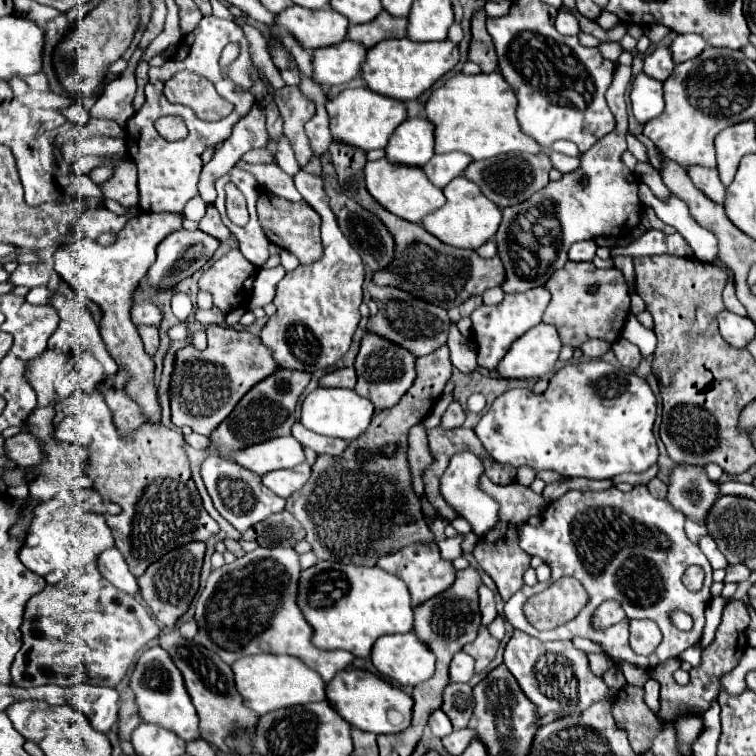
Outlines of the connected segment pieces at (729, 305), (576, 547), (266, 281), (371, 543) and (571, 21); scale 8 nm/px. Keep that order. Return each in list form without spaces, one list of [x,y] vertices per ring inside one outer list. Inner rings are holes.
[[[721,268],[728,276],[727,284],[722,292],[722,298],[726,309],[736,313],[738,315],[742,315],[744,317],[748,316],[748,313],[745,307],[740,303],[738,298],[736,297],[735,286],[733,283],[733,273],[729,269]]]
[[[634,485],[632,491],[624,493],[616,487],[612,489],[606,489],[606,491],[568,491],[564,497],[552,501],[546,511],[542,513],[542,523],[538,527],[532,527],[532,525],[522,525],[518,529],[520,533],[520,547],[528,553],[528,555],[538,555],[542,557],[550,569],[552,569],[552,581],[558,579],[558,577],[576,577],[584,587],[586,591],[600,591],[600,593],[594,593],[594,597],[590,597],[590,603],[578,613],[574,619],[564,623],[562,627],[556,627],[556,629],[550,629],[550,631],[538,631],[536,627],[532,627],[528,619],[524,617],[522,613],[522,605],[524,601],[530,597],[530,593],[536,593],[536,589],[532,587],[522,587],[516,595],[512,595],[506,605],[504,605],[504,617],[506,621],[514,627],[514,629],[520,629],[524,633],[528,633],[530,637],[536,637],[540,641],[554,641],[554,640],[569,640],[569,638],[582,637],[592,639],[596,643],[600,643],[608,655],[612,655],[614,659],[622,659],[622,661],[628,661],[628,663],[634,663],[634,665],[640,665],[644,669],[654,669],[656,665],[664,663],[666,659],[670,657],[678,657],[686,647],[694,645],[700,635],[702,635],[702,629],[704,629],[704,609],[708,607],[710,603],[710,585],[712,585],[712,567],[708,563],[708,559],[704,557],[704,553],[698,549],[696,543],[692,543],[686,533],[684,533],[684,517],[682,513],[678,513],[678,509],[674,509],[672,505],[666,505],[664,499],[656,499],[650,495],[648,487],[646,485]],[[690,565],[700,565],[706,573],[706,579],[704,579],[704,587],[694,593],[694,591],[688,591],[682,583],[682,573],[690,567]],[[608,599],[614,599],[622,605],[626,617],[632,617],[632,619],[660,619],[660,629],[662,629],[662,643],[656,647],[656,651],[648,657],[640,657],[636,655],[630,645],[628,645],[628,619],[612,625],[612,627],[606,627],[606,629],[596,629],[592,625],[592,617],[594,617],[594,611],[602,605],[602,601],[608,601]],[[670,609],[680,609],[684,613],[688,613],[694,621],[694,627],[690,633],[686,631],[678,631],[674,629],[670,623],[668,623],[668,613]]]
[[[278,265],[274,269],[260,269],[256,275],[256,287],[248,305],[248,311],[254,311],[256,307],[264,307],[266,303],[272,301],[274,291],[276,291],[276,283],[284,277],[284,267]]]
[[[446,345],[430,355],[418,357],[416,381],[398,405],[376,413],[366,433],[350,441],[340,457],[316,457],[306,485],[286,499],[286,511],[304,527],[306,541],[318,559],[374,567],[382,555],[394,553],[410,543],[428,545],[434,541],[434,533],[428,529],[420,511],[420,499],[412,491],[406,443],[408,431],[428,415],[450,375],[452,363]]]
[[[558,11],[556,29],[558,29],[558,33],[562,33],[562,35],[578,35],[578,33],[580,33],[578,21],[576,21],[574,15],[570,15],[568,11]]]

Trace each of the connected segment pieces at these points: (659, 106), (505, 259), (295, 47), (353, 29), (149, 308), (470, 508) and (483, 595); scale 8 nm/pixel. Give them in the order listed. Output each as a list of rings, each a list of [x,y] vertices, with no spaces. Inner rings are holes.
[[[640,73],[632,81],[632,91],[630,91],[630,101],[632,101],[632,111],[638,123],[646,123],[654,117],[658,117],[664,111],[664,99],[662,99],[662,83]]]
[[[616,63],[614,81],[606,91],[610,109],[616,109],[616,127],[596,141],[590,151],[580,155],[580,167],[574,173],[564,173],[558,181],[550,181],[530,199],[502,209],[502,223],[496,231],[498,257],[506,267],[504,293],[524,293],[532,287],[542,287],[554,271],[568,261],[568,247],[576,241],[596,237],[626,237],[640,221],[638,181],[624,167],[620,155],[626,151],[626,103],[624,93],[630,81],[630,67]],[[536,257],[536,263],[534,263]]]
[[[284,35],[284,43],[286,43],[286,47],[290,47],[290,51],[292,51],[292,55],[294,55],[298,67],[310,77],[310,51],[302,49],[302,47],[300,47],[296,41],[292,41],[292,39],[294,39],[292,35]]]
[[[382,11],[376,19],[362,23],[362,25],[350,25],[348,35],[352,41],[358,41],[360,45],[366,45],[368,49],[384,39],[392,37],[392,17]]]
[[[144,301],[144,303],[134,303],[132,305],[132,321],[134,325],[158,325],[162,319],[162,313],[158,309],[158,305],[154,305],[152,301]]]
[[[462,451],[462,453],[456,453],[452,459],[450,459],[450,465],[448,469],[444,471],[444,475],[440,477],[440,491],[442,491],[442,497],[444,501],[460,515],[464,517],[470,525],[472,525],[472,531],[482,537],[488,529],[492,529],[492,525],[498,521],[498,503],[482,493],[478,489],[478,477],[482,475],[482,461],[478,457],[474,457],[474,453],[470,451]]]
[[[480,585],[480,613],[482,613],[482,625],[484,627],[488,627],[496,617],[494,593],[486,585]]]

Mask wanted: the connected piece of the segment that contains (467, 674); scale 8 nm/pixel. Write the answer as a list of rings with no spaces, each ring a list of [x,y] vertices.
[[[456,653],[450,663],[450,683],[468,683],[474,675],[474,659],[466,653]]]

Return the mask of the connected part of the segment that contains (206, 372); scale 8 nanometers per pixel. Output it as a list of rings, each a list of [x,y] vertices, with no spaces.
[[[208,325],[206,333],[208,347],[204,351],[198,351],[192,345],[176,351],[174,371],[170,377],[172,423],[176,427],[188,425],[200,435],[210,435],[214,429],[202,427],[218,427],[252,385],[278,369],[270,349],[260,343],[258,335],[222,325]]]

